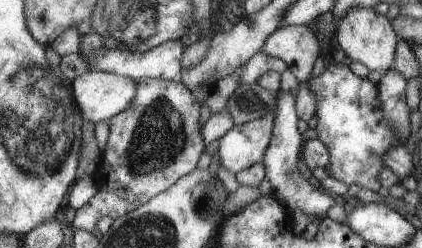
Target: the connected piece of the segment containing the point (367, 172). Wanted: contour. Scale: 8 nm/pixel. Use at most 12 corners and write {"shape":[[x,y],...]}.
{"shape":[[341,62],[305,83],[327,175],[378,191],[406,143],[378,85]]}

